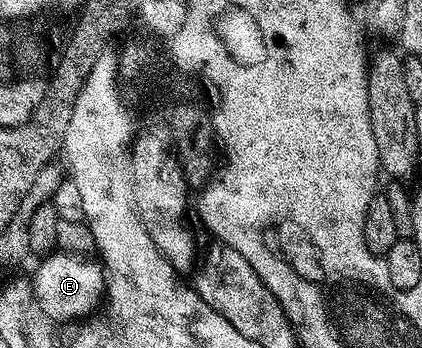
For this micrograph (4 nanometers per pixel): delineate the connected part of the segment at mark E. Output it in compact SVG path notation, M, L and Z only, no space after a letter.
M57 250L39 261L36 276L34 275L32 280L32 289L36 291L40 308L52 317L53 321L79 321L93 315L101 307L106 296L106 273L95 259L88 259L92 258Z

